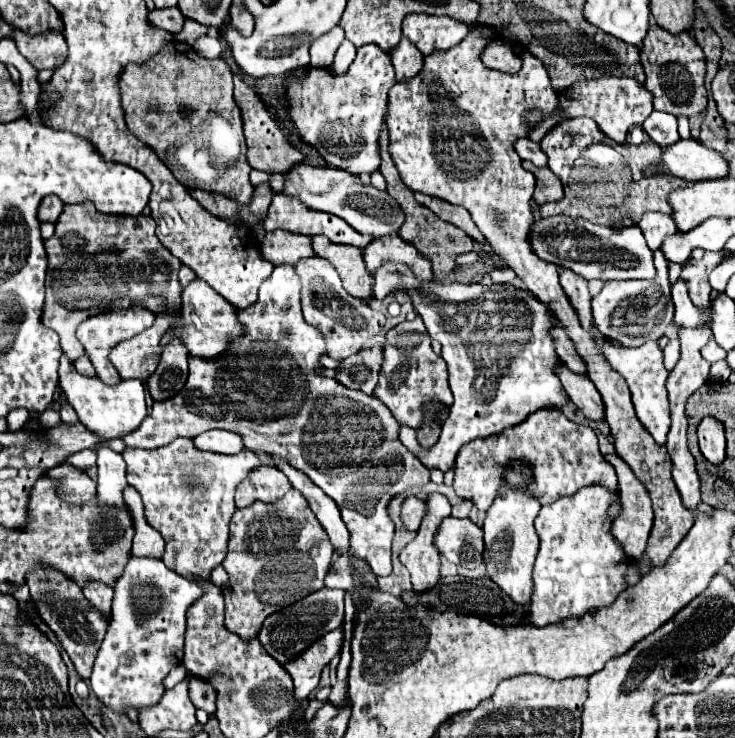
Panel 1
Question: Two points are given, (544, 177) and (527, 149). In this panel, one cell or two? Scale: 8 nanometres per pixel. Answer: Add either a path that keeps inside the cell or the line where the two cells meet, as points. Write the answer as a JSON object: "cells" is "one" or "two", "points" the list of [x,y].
{"cells":"two","points":[[525,162],[531,161],[534,165],[536,165],[536,167],[547,166]]}

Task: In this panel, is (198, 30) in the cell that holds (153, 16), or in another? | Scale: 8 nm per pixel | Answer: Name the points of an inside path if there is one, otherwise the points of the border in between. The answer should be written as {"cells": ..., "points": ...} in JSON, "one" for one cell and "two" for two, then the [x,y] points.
{"cells":"two","points":[[174,34],[181,30],[181,26],[183,26],[185,18]]}

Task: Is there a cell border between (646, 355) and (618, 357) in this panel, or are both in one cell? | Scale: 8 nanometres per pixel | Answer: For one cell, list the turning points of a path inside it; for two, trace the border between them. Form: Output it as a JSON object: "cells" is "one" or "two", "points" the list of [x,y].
{"cells":"one","points":[[632,358]]}

